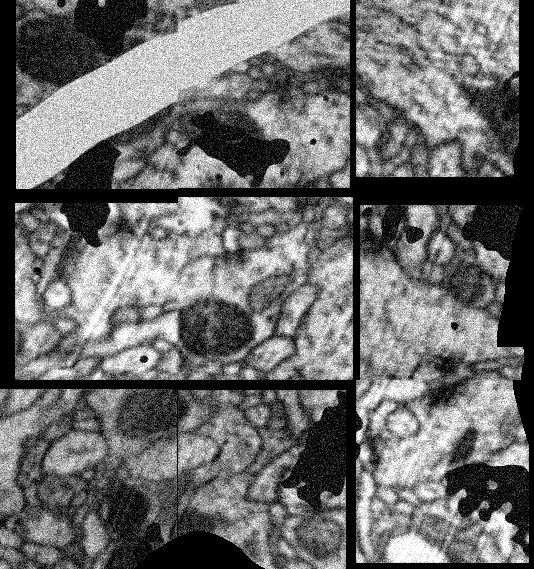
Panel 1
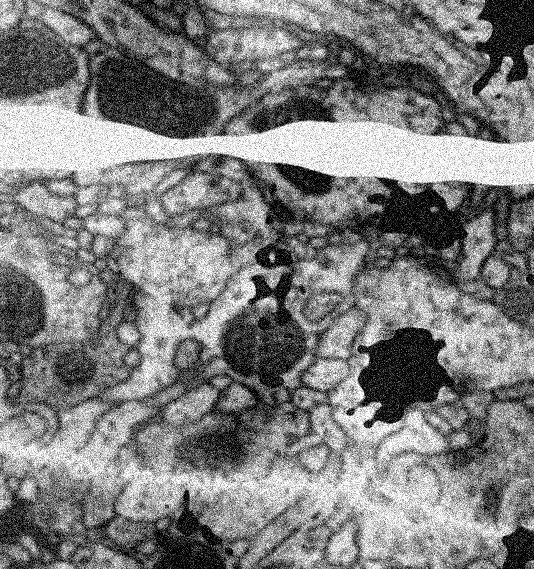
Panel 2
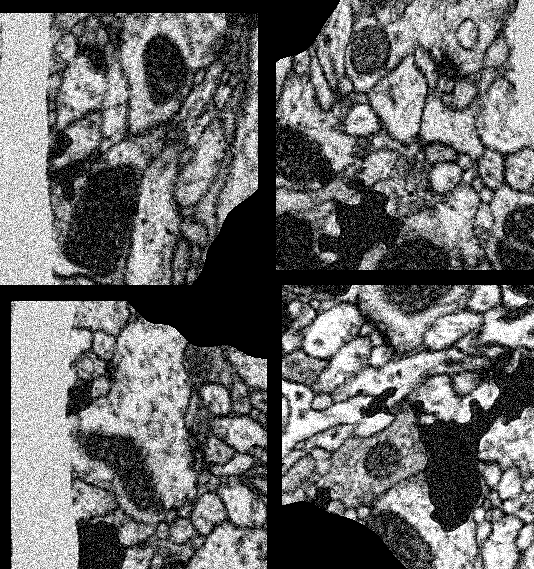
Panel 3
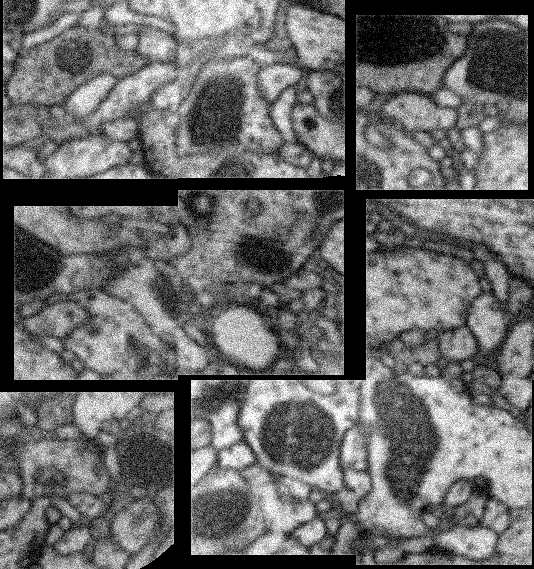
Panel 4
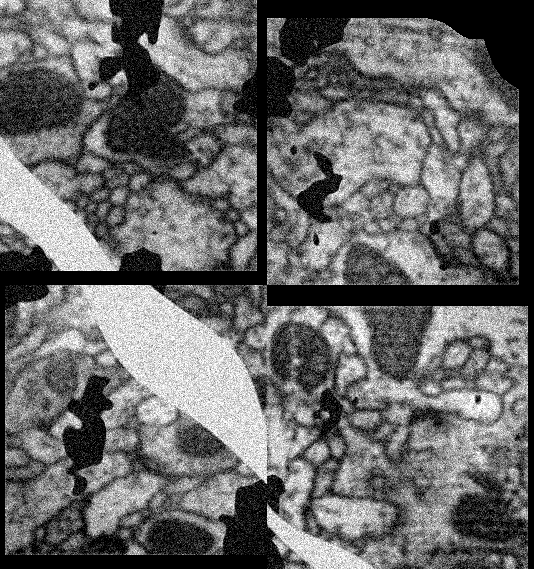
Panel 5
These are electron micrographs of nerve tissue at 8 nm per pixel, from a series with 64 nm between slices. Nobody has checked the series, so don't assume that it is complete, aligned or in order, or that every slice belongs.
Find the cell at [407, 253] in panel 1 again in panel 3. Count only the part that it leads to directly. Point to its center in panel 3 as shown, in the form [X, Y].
[245, 435]

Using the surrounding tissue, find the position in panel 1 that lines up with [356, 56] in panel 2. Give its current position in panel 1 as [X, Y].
[278, 68]

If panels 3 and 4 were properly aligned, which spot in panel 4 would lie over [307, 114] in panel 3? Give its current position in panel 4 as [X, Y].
[259, 120]

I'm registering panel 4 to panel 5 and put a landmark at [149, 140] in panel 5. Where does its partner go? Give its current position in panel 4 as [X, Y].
[509, 82]

